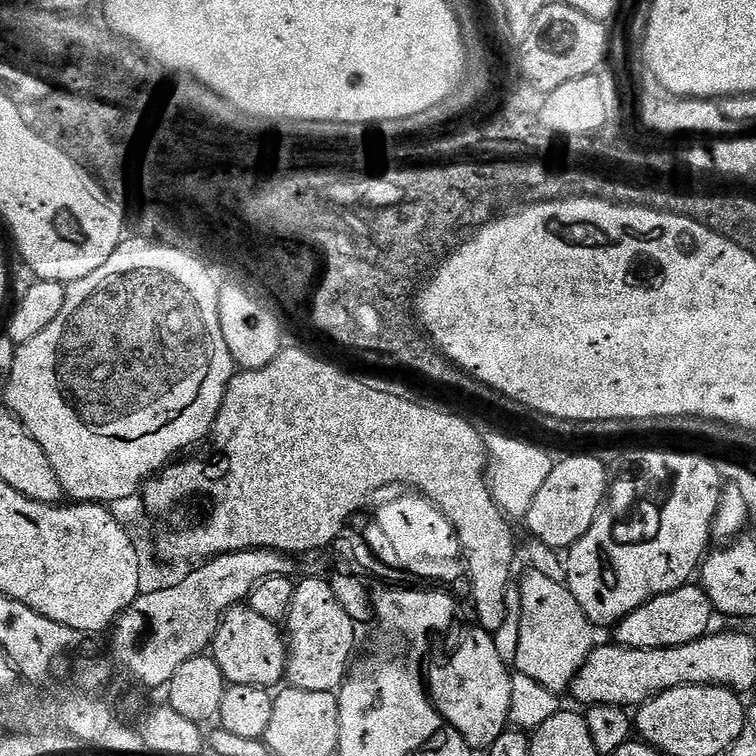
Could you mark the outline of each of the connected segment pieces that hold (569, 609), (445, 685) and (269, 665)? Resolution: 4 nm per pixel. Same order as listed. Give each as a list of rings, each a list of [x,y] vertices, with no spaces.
[[[540,570],[526,571],[518,581],[518,590],[522,594],[522,618],[519,620],[518,649],[513,667],[517,673],[536,680],[548,690],[565,693],[596,646],[595,625],[586,618],[585,611],[567,585]]]
[[[479,626],[473,629],[472,636],[466,637],[453,650],[452,657],[445,664],[440,664],[432,673],[427,673],[426,687],[432,703],[443,714],[444,721],[454,726],[454,730],[462,734],[464,741],[473,750],[488,750],[509,727],[513,673],[502,654],[498,654],[493,633]]]
[[[247,606],[230,608],[220,619],[216,636],[212,640],[210,655],[218,662],[228,684],[271,689],[272,684],[285,679],[284,667],[288,661],[288,649],[281,625],[275,620],[261,618]]]

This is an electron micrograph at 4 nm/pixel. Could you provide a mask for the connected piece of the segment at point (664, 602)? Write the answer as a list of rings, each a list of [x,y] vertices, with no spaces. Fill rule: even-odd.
[[[689,582],[682,588],[676,588],[661,596],[655,596],[638,610],[634,610],[625,620],[615,625],[615,643],[621,648],[673,648],[694,642],[698,638],[709,635],[714,617],[714,609],[710,598],[703,587]]]

